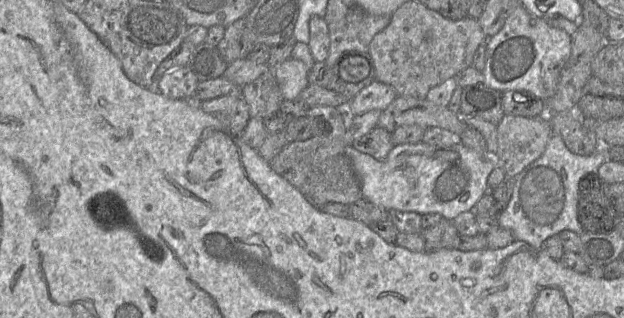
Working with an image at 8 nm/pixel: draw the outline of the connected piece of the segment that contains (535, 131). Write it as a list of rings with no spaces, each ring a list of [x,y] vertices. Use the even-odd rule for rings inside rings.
[[[504,115],[497,132],[498,149],[494,159],[504,168],[506,179],[515,179],[525,167],[541,157],[553,129],[545,116]]]

